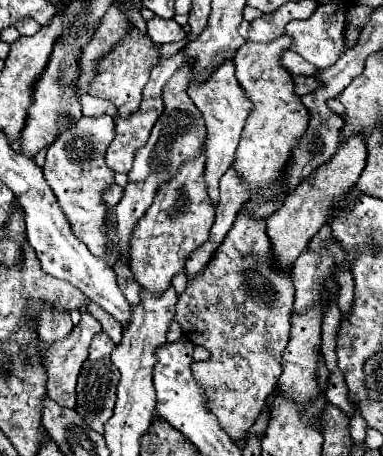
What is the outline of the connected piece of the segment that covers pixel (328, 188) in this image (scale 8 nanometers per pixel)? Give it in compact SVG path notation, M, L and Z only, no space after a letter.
M355 134L347 140L343 140L341 146L337 148L335 156L329 162L325 162L323 166L315 168L303 180L303 184L299 184L295 190L291 190L287 194L281 208L277 208L269 216L267 234L271 238L275 254L279 258L277 266L281 266L281 268L291 268L293 266L297 256L305 250L307 242L319 232L321 226L327 224L327 208L331 208L331 204L335 204L335 200L343 200L347 196L347 188L355 186L355 182L359 180L359 176L365 168L365 160L367 160L365 140L367 138L363 134Z

